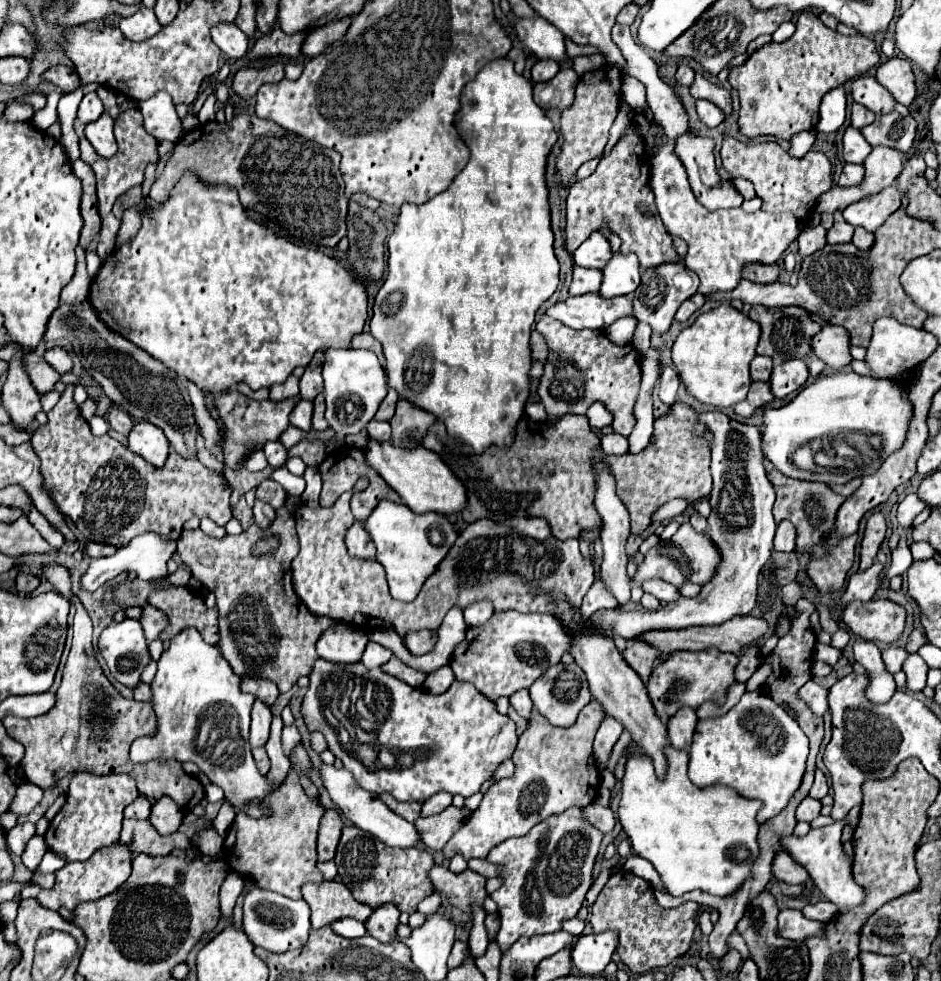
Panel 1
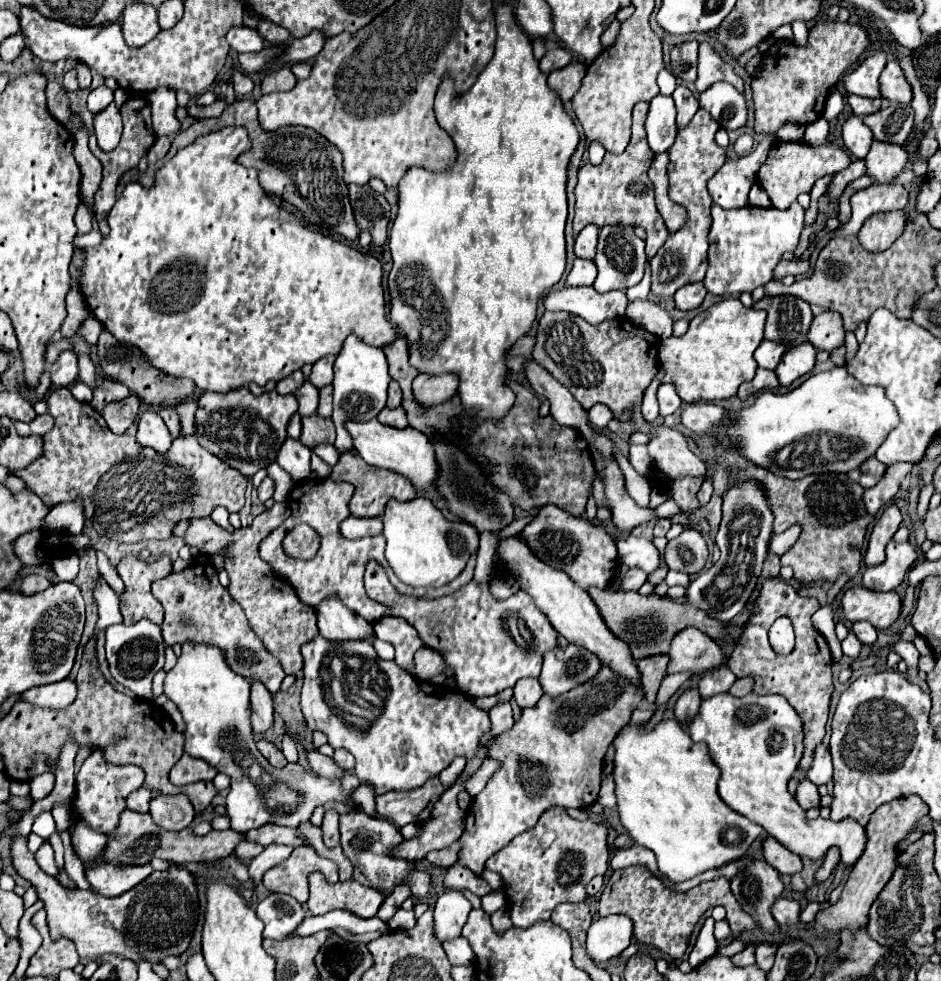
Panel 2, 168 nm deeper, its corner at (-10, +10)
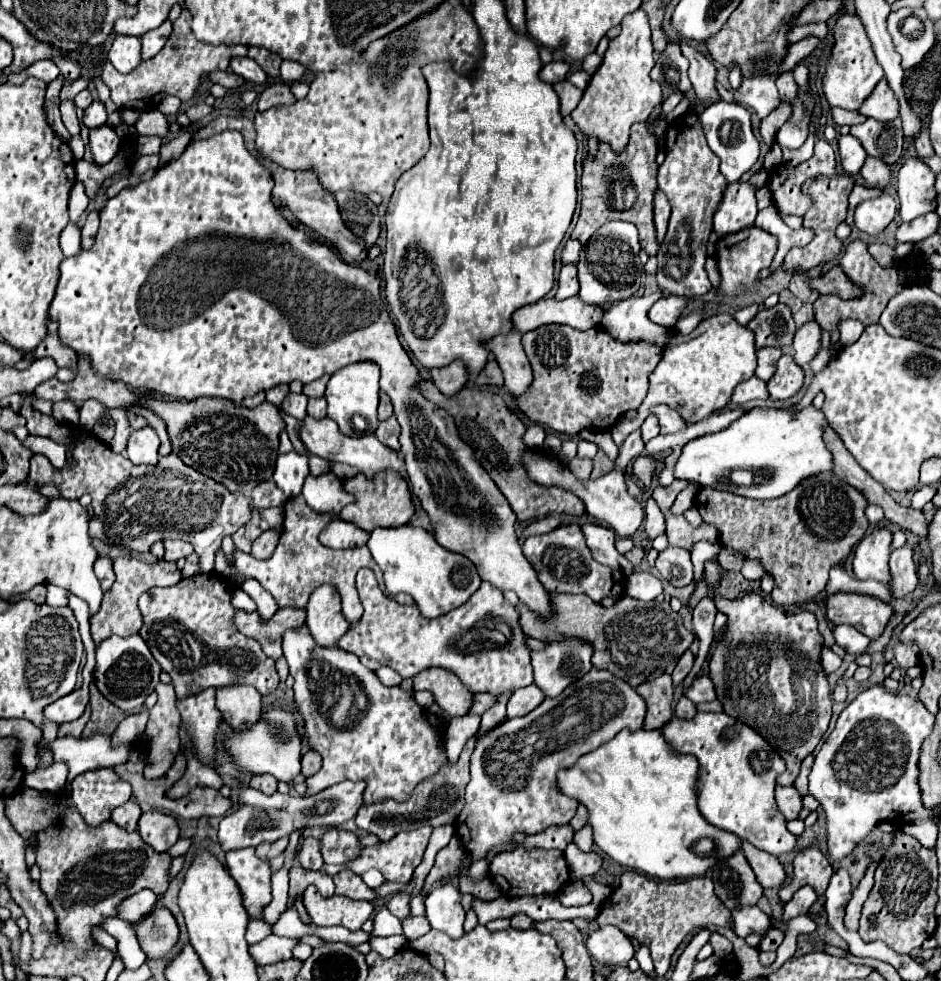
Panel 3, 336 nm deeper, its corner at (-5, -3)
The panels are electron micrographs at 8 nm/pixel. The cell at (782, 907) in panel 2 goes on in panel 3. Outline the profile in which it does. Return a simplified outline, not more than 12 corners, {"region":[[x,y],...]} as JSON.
{"region":[[757,906],[733,910],[735,934],[767,932],[771,916]]}

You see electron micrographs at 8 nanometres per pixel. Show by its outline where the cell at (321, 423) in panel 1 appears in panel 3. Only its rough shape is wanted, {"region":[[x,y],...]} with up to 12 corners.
{"region":[[311,398],[307,414],[315,420],[327,416],[325,398]]}

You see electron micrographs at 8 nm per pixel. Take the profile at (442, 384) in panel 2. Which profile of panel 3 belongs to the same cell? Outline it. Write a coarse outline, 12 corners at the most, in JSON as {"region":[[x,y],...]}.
{"region":[[457,360],[431,370],[439,392],[455,396],[467,382],[467,370]]}

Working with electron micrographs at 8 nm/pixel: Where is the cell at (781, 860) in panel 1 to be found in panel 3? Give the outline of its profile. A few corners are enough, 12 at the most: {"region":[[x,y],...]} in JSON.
{"region":[[743,842],[763,888],[781,888],[785,870],[775,856]]}

